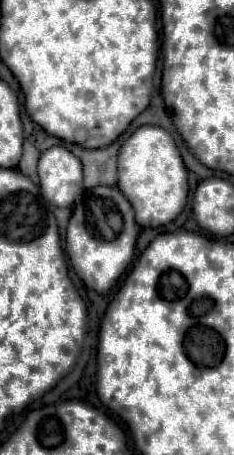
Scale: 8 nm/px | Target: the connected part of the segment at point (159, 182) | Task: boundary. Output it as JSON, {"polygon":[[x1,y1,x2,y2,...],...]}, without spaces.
{"polygon":[[143,125,139,127,119,149,117,157,119,189,127,195,135,209,135,221,141,227,161,227,171,223,185,207,189,195,187,167,179,155,179,149,163,127]]}

